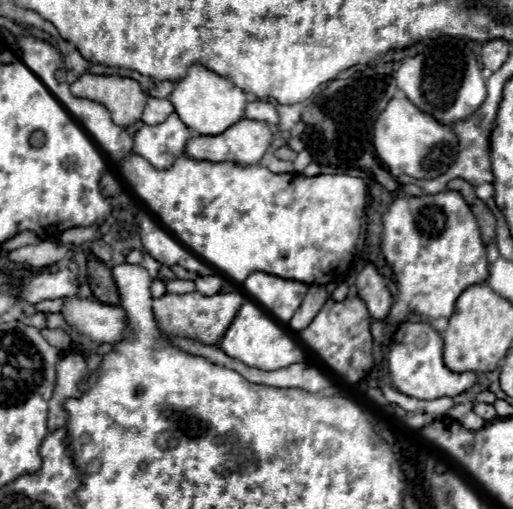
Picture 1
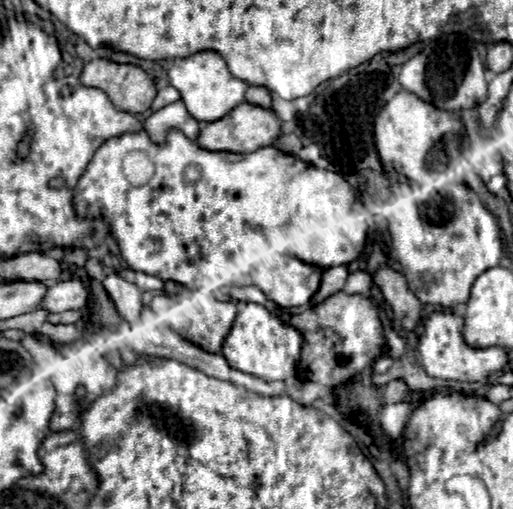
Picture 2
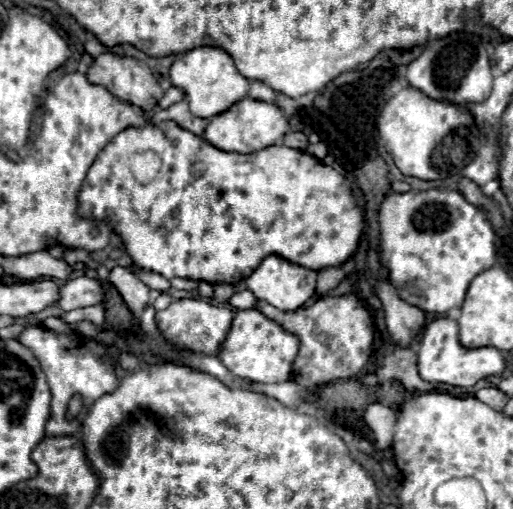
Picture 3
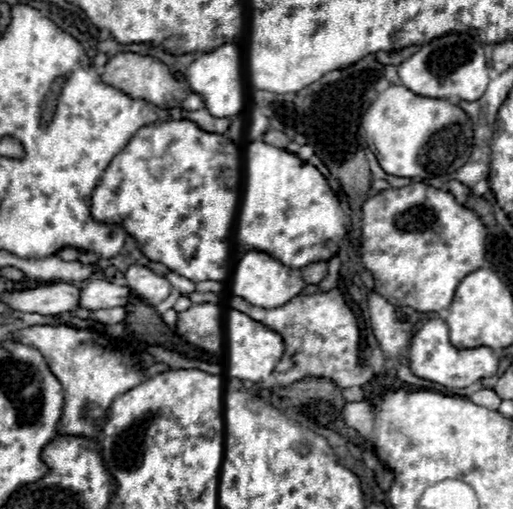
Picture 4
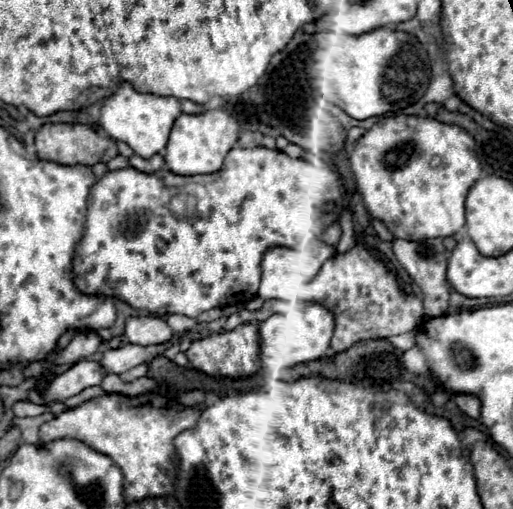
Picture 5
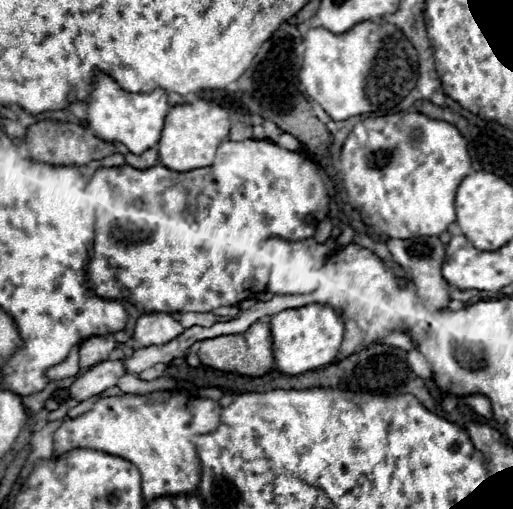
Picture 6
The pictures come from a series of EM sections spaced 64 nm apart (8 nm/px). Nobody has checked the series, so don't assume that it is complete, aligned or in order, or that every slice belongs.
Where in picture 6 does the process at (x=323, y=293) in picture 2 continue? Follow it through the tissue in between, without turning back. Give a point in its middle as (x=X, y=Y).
(x=324, y=231)

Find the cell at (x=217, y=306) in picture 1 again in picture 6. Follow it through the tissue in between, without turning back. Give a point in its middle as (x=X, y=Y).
(x=250, y=352)

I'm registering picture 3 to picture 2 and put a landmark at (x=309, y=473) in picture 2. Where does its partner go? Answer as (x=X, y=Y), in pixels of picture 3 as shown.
(x=303, y=476)

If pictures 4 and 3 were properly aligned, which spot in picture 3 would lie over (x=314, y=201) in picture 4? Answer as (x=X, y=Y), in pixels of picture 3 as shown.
(x=330, y=202)

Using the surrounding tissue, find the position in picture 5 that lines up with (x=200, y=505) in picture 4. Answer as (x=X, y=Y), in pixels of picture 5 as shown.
(x=288, y=506)

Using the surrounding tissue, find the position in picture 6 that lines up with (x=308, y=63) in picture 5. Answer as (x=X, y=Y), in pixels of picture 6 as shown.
(x=294, y=53)

